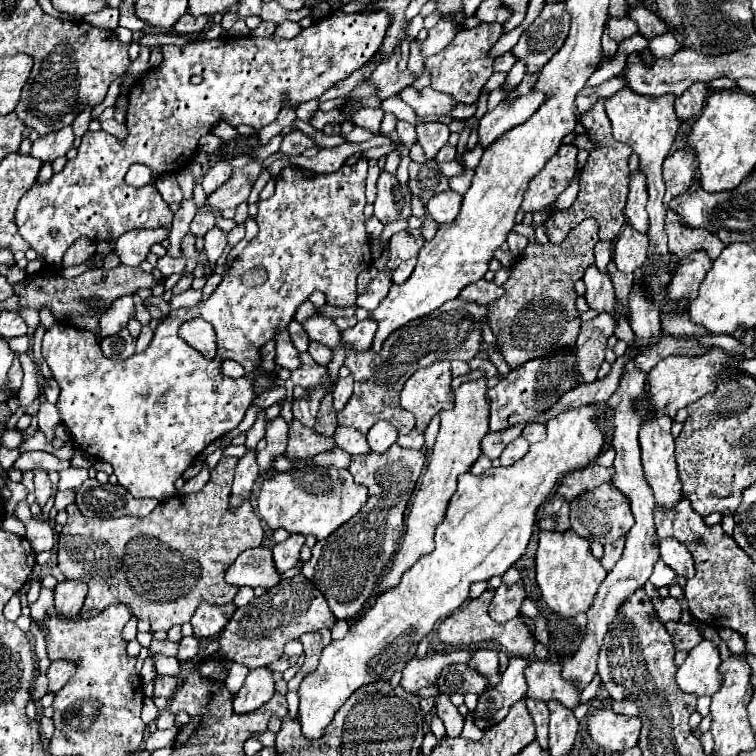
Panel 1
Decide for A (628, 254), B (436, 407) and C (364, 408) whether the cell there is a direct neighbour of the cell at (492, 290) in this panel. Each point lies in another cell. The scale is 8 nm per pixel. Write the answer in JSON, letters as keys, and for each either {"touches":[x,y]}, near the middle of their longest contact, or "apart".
{"A":"apart","B":"apart","C":{"touches":[472,301]}}

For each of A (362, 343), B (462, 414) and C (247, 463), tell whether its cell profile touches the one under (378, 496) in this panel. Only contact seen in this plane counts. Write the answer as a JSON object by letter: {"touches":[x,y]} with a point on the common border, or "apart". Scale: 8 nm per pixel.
{"A":"apart","B":{"touches":[392,557]},"C":"apart"}

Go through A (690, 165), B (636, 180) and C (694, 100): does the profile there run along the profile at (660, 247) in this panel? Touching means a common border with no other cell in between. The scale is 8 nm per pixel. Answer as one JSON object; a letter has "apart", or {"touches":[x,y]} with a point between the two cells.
{"A":{"touches":[662,178]},"B":{"touches":[647,196]},"C":{"touches":[675,112]}}

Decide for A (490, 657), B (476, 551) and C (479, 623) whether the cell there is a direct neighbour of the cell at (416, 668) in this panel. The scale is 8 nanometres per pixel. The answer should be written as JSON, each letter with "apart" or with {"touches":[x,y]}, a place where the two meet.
{"A":{"touches":[470,655]},"B":{"touches":[406,663]},"C":{"touches":[464,647]}}

